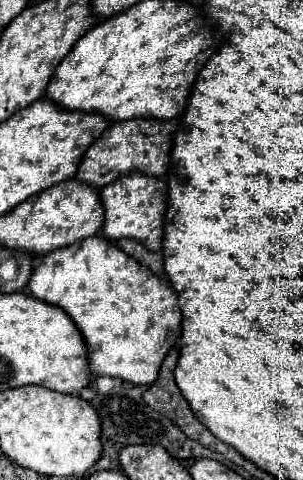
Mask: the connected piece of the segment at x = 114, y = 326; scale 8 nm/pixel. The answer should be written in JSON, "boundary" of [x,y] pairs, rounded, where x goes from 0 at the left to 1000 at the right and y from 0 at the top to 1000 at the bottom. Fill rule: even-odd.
{"boundary":[[[300,492],[149,529],[116,554],[89,604],[129,625],[208,642],[241,663],[294,729],[294,767],[320,783],[353,779],[413,796],[498,804],[518,792],[531,754],[571,725],[584,696],[597,696],[597,642],[564,592],[459,550],[446,538],[419,533],[386,508],[353,496]]]}

